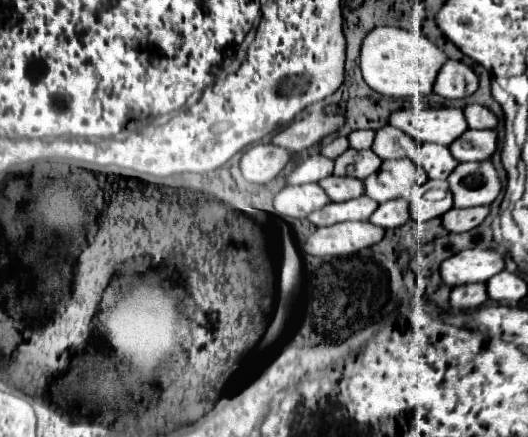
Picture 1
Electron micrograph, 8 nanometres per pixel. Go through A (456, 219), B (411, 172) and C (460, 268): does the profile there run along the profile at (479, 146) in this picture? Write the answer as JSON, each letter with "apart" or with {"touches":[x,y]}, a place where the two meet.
{"A":"apart","B":"apart","C":"apart"}

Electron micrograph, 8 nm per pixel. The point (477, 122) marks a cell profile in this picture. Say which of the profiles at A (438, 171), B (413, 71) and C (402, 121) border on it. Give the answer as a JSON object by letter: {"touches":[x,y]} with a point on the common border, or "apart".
{"A":"apart","B":"apart","C":{"touches":[464,118]}}

